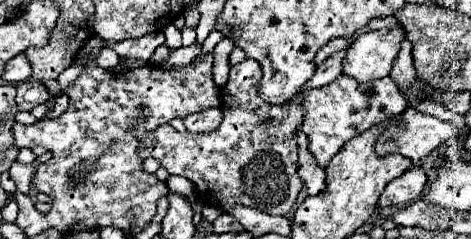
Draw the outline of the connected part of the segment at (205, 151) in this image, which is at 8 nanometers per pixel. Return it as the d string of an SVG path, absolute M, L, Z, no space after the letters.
M342 50L324 60L308 84L282 106L272 106L258 96L262 68L256 60L248 58L232 66L230 80L226 88L222 88L224 120L220 128L208 134L180 134L170 124L164 124L142 136L138 154L140 158L158 158L170 174L192 180L200 200L208 206L218 206L222 212L230 212L234 206L248 206L274 216L288 214L304 186L298 176L296 144L296 134L304 120L304 92L334 82L342 72L344 54Z

